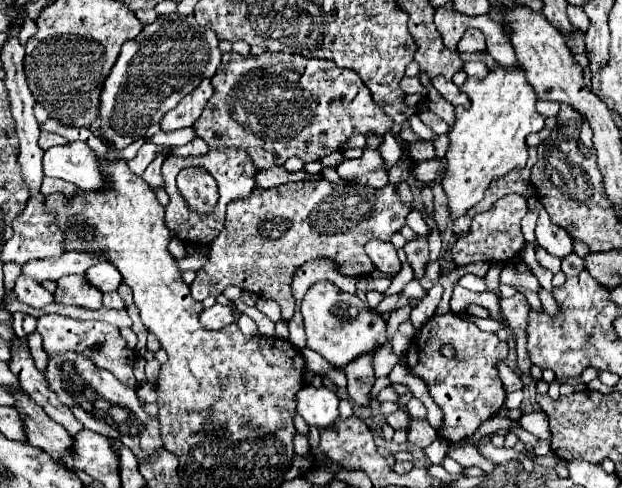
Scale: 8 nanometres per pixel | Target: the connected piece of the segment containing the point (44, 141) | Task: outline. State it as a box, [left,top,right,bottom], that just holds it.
[39,131,69,151]

